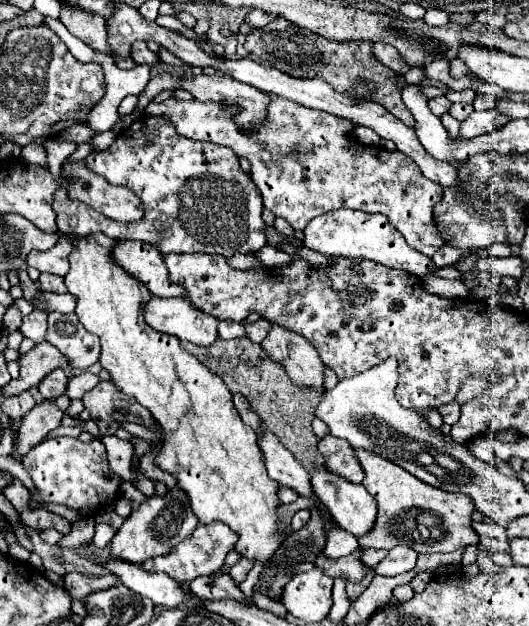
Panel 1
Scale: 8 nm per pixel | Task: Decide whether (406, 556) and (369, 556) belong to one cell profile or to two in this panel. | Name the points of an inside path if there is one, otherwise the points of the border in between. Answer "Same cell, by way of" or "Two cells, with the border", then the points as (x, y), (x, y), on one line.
Two cells, with the border (374, 568), (376, 568), (376, 565), (378, 565), (380, 561), (384, 560), (384, 557), (386, 557), (386, 555), (388, 554), (388, 550)

